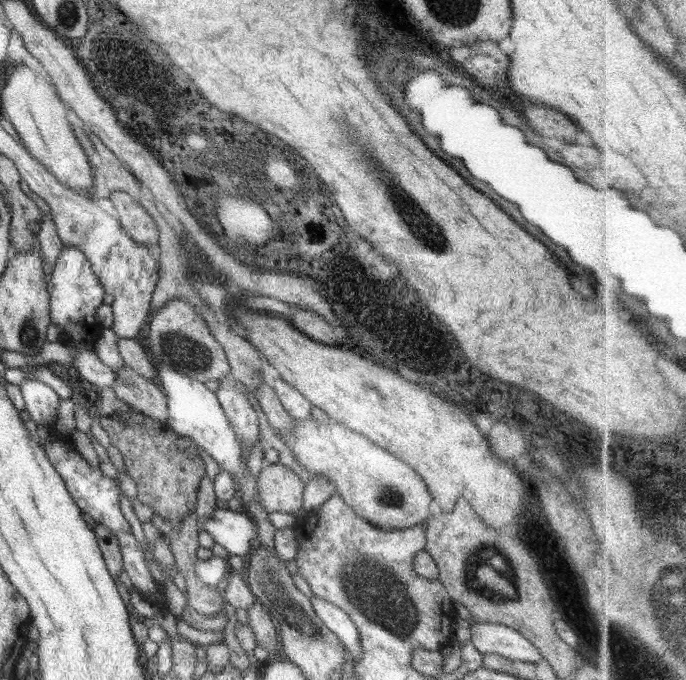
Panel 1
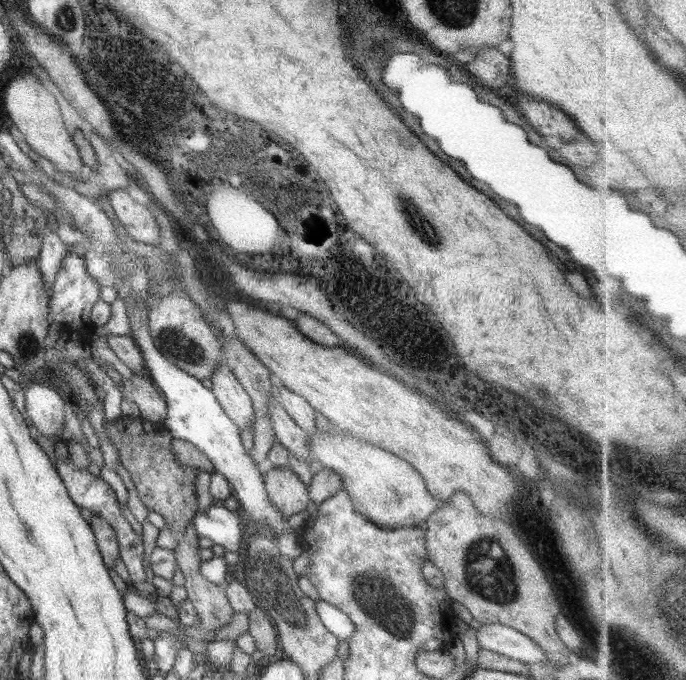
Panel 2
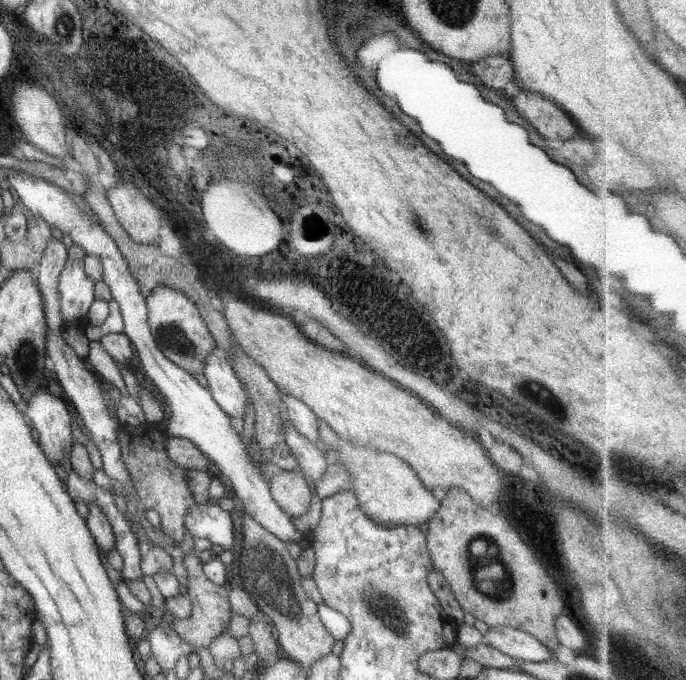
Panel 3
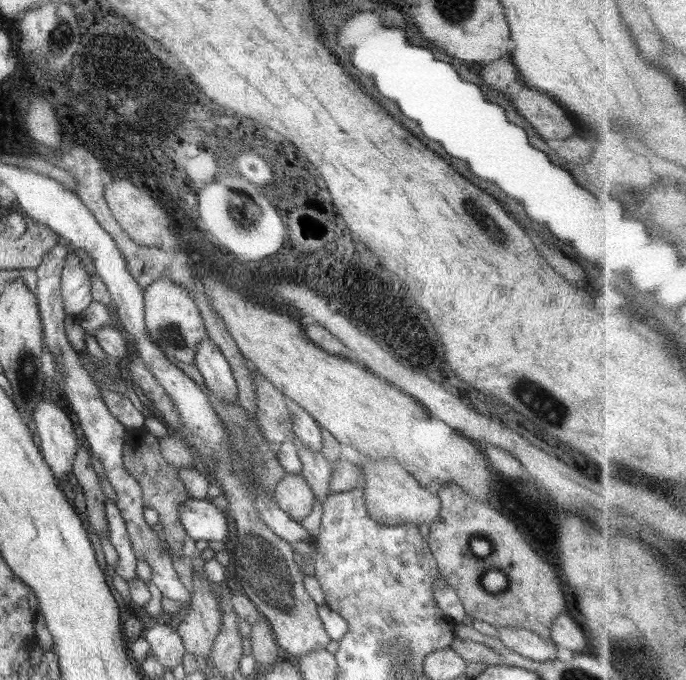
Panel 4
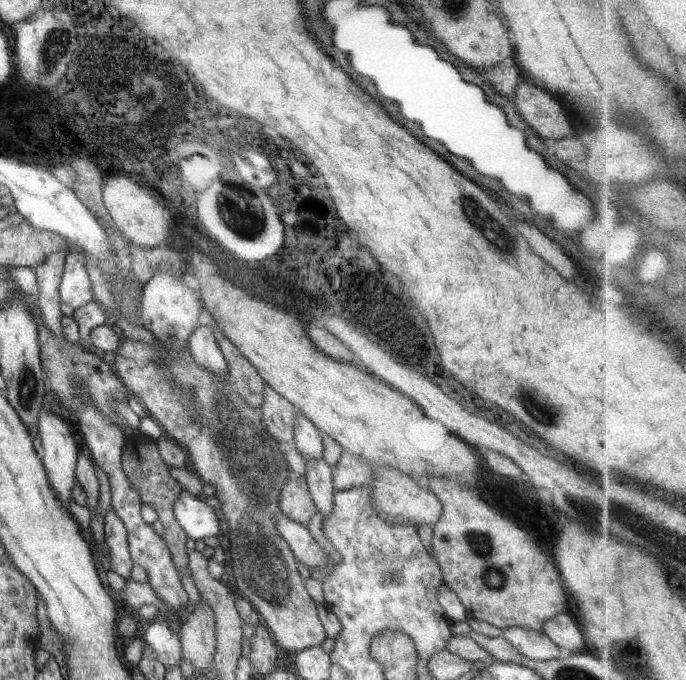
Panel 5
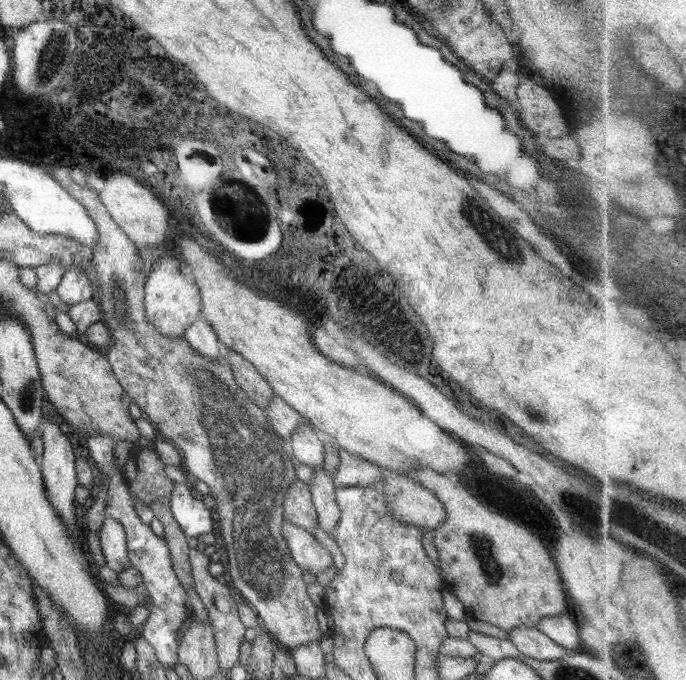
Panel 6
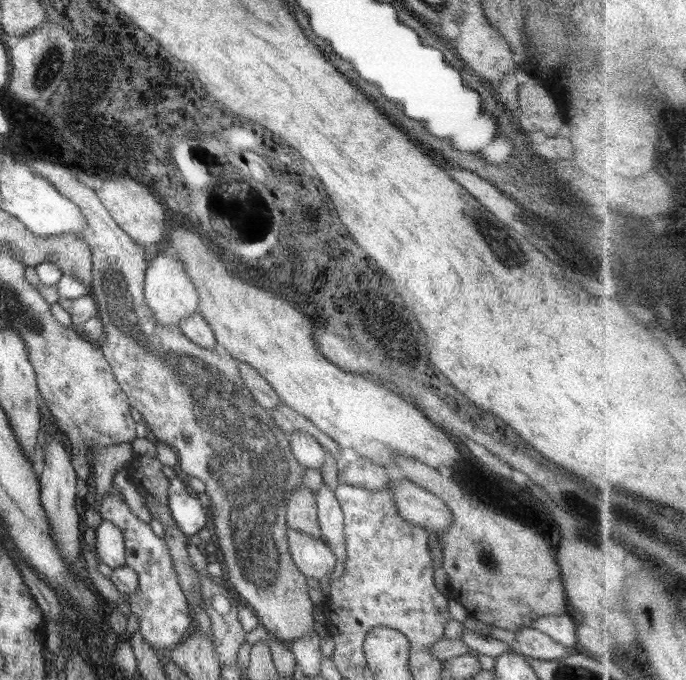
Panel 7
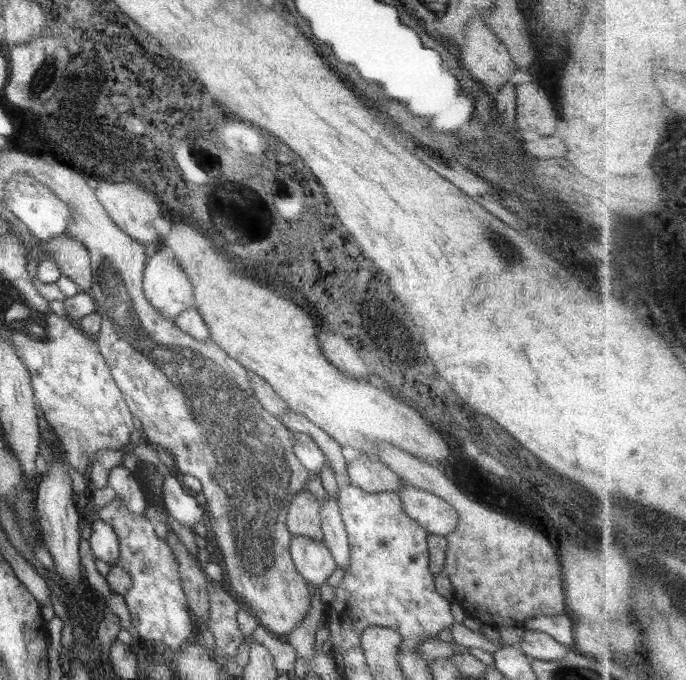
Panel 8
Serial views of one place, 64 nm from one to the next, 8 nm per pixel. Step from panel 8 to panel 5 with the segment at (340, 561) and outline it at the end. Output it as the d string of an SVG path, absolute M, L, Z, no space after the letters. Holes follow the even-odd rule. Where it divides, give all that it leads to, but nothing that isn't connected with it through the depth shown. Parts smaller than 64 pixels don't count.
M305 460L305 480L308 492L316 505L316 510L326 517L334 507L333 468L326 464L325 460Z

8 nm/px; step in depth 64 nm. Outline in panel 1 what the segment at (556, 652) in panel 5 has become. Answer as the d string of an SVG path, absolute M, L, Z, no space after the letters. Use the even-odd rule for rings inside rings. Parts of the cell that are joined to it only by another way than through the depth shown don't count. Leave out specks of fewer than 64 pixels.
M477 622L470 625L470 638L478 652L499 654L508 660L536 663L543 658L536 646L520 632L491 622Z

